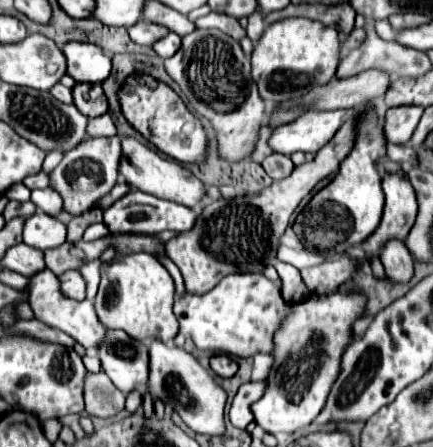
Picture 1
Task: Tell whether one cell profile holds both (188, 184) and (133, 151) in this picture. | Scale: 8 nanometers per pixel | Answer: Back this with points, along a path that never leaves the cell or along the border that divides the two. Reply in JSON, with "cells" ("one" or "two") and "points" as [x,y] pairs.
{"cells":"one","points":[[158,177]]}

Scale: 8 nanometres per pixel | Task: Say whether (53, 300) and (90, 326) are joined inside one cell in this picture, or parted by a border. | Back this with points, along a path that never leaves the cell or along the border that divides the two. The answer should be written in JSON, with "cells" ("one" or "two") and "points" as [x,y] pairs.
{"cells":"one","points":[[73,321]]}

